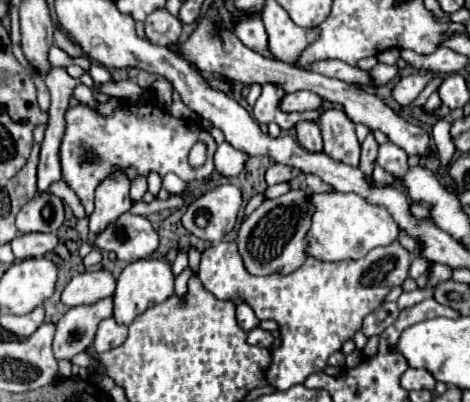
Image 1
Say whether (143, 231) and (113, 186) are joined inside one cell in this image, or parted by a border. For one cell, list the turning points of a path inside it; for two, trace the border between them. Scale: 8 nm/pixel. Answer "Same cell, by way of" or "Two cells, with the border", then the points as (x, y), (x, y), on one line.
Two cells, with the border (92, 237), (98, 236), (100, 233), (103, 233), (103, 230), (106, 230), (107, 226), (110, 226), (113, 222), (116, 222), (120, 215), (130, 212)

